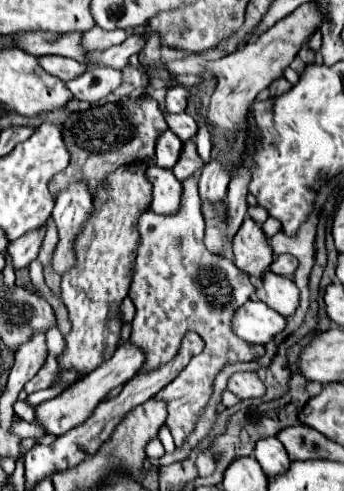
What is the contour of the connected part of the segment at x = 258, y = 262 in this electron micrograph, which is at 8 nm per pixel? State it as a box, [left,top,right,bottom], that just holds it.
[233,219,273,279]

